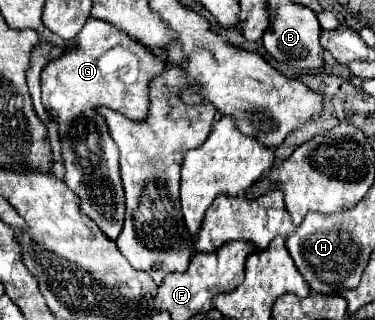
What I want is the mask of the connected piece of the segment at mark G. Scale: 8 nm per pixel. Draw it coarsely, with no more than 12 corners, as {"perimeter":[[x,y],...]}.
{"perimeter":[[89,17],[41,71],[63,181],[117,239],[119,151],[95,107],[145,119],[165,63]]}

